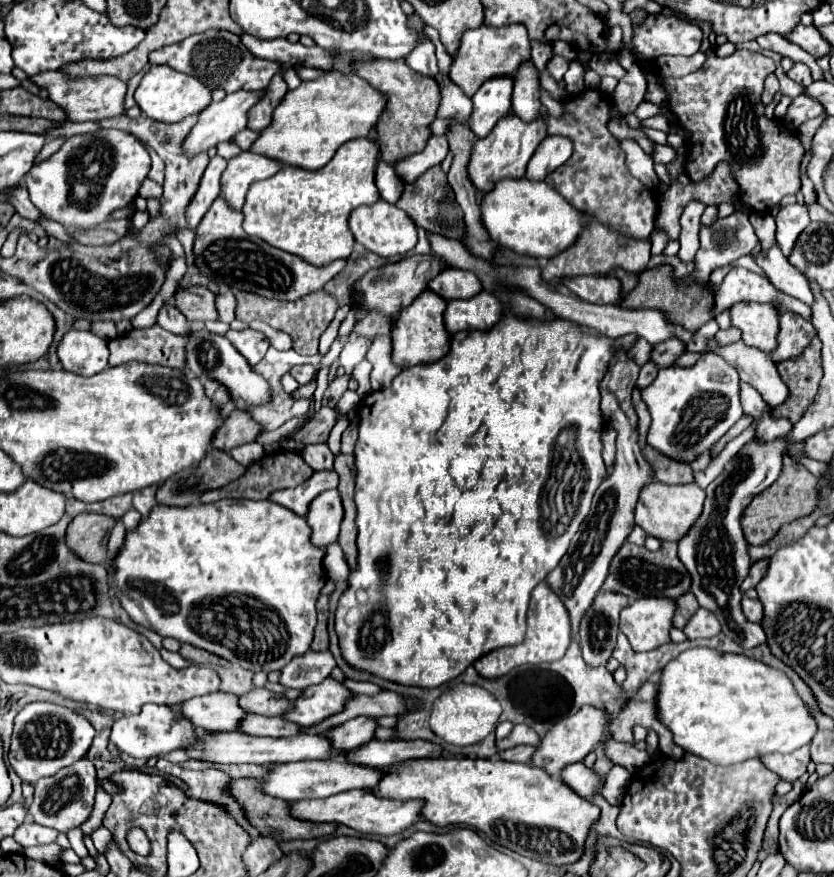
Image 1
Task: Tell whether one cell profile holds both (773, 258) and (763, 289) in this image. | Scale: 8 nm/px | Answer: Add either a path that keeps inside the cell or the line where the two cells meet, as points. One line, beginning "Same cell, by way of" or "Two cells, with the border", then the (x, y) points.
Two cells, with the border (767, 277), (779, 292), (784, 292), (787, 296), (792, 296), (808, 304), (810, 307)

